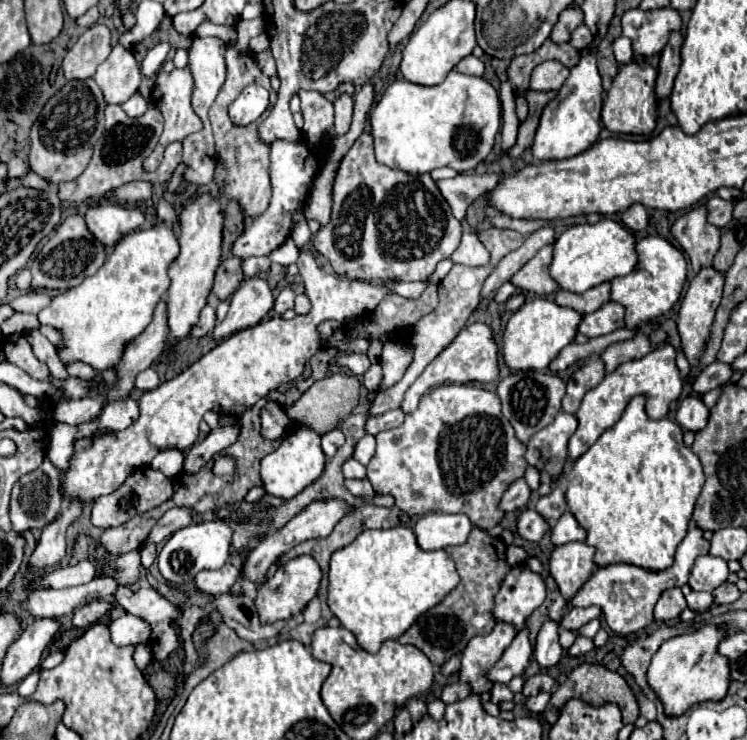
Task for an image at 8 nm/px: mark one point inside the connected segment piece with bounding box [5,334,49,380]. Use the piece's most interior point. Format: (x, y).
(22, 355)

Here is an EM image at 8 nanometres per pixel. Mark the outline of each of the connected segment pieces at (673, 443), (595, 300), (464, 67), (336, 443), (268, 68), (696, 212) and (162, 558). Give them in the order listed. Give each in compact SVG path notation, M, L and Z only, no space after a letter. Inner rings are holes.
M635 396L619 422L607 428L599 440L573 462L567 472L567 504L577 522L587 530L587 544L595 546L595 564L605 568L611 564L633 564L643 570L661 572L675 560L679 542L687 536L695 500L705 484L699 458L683 444L683 432L677 422L649 420L645 414L645 398Z
M603 282L595 288L589 288L583 294L573 294L573 292L559 290L555 294L555 304L563 306L563 308L573 308L579 314L589 314L589 312L595 312L601 304L609 302L609 290L611 290L609 282Z
M465 56L465 58L455 66L455 70L461 72L461 74L469 74L469 76L479 76L479 78L483 78L483 74L485 74L485 64L483 64L479 58L475 58L475 56Z
M335 428L327 434L321 436L321 448L323 448L323 454L329 458L333 456L333 452L337 452L337 448L341 446L341 440L345 440L345 436L341 436L341 430Z
M265 50L261 54L255 54L255 60L259 64L259 68L267 74L267 76L277 76L277 70L275 70L275 60L271 56L271 50Z
M697 206L677 218L671 226L671 234L689 256L695 272L703 266L711 266L719 250L719 230L707 222L705 206Z
M203 522L203 524L191 524L187 528L177 530L161 548L157 556L159 572L161 576L175 586L193 582L193 576L201 570L217 570L221 568L229 558L231 548L231 528L225 522Z

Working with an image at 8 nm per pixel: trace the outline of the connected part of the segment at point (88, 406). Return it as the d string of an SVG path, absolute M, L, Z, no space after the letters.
M97 394L95 398L81 398L81 400L65 400L59 402L53 410L53 418L65 424L79 424L85 420L93 420L105 402L105 394Z

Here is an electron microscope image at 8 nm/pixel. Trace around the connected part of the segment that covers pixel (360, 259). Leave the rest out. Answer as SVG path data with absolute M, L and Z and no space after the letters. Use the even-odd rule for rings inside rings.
M365 130L351 150L343 156L333 184L333 218L313 236L315 250L329 260L337 274L345 272L347 278L377 282L377 280L427 280L435 266L449 258L461 240L461 222L451 214L449 204L429 174L407 174L391 170L375 160L373 136Z

